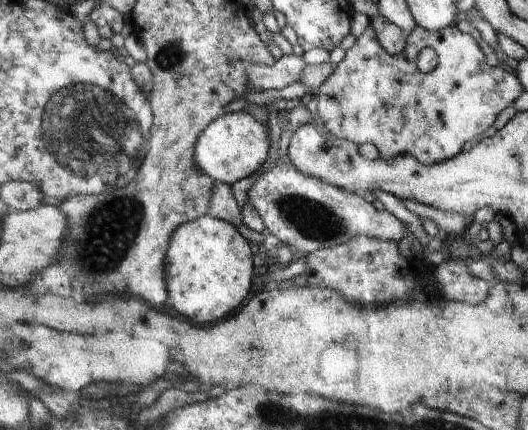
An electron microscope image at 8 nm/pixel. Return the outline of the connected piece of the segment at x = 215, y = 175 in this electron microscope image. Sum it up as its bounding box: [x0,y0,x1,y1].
[195,111,270,185]

